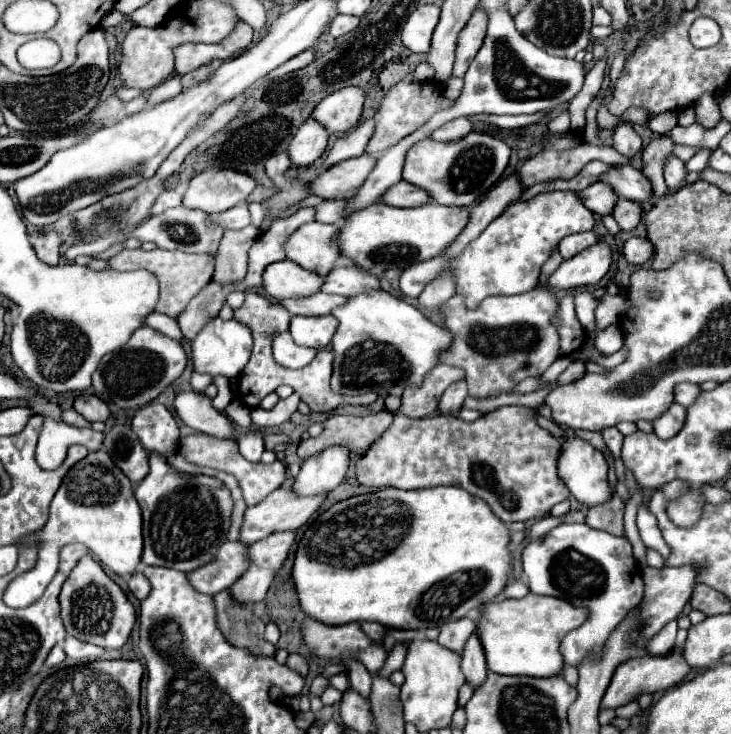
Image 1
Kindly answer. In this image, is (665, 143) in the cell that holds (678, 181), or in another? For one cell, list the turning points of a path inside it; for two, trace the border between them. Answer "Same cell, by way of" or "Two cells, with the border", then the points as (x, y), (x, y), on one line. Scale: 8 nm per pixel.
Two cells, with the border (668, 190), (664, 180), (664, 168), (666, 167), (667, 161), (674, 156)

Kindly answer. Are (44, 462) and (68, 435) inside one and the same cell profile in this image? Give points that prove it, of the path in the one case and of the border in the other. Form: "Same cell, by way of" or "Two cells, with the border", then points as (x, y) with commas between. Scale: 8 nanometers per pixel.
Same cell, by way of (44, 449)

